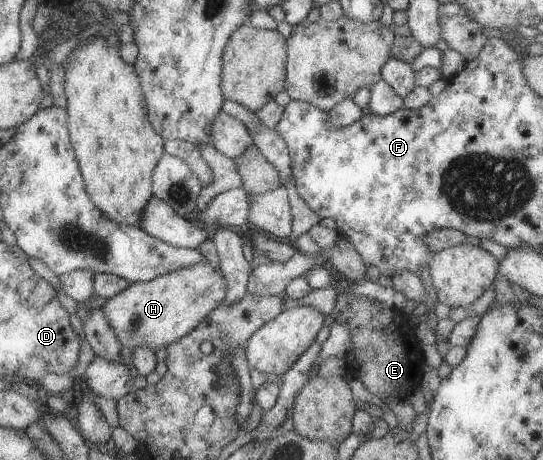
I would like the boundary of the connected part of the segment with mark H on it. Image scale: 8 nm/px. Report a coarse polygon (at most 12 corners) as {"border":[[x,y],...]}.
{"border":[[204,260],[129,283],[100,309],[121,346],[155,351],[222,306]]}

